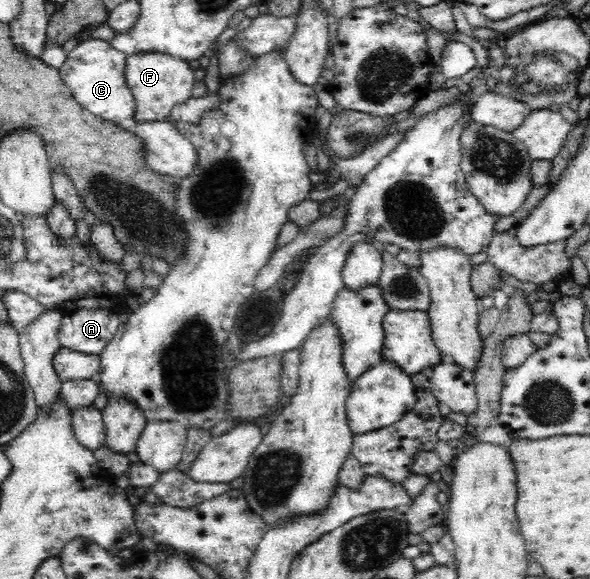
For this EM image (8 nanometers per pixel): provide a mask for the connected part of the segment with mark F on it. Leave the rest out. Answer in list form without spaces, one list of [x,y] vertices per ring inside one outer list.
[[[142,52],[142,54],[127,55],[125,79],[135,98],[135,122],[162,122],[171,115],[172,108],[192,97],[194,88],[194,70],[188,60],[174,58],[169,54],[159,52]]]

